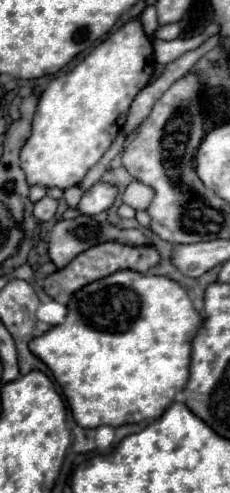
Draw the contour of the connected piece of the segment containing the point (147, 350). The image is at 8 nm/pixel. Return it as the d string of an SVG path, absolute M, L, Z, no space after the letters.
M116 271L100 281L94 281L86 287L82 287L80 291L76 291L68 303L68 315L66 315L66 321L52 327L48 333L32 339L30 343L30 351L40 357L48 369L54 373L58 385L62 387L68 403L70 403L70 409L72 409L72 415L76 419L76 423L80 427L88 427L88 429L96 429L100 425L110 425L110 427L120 427L124 423L140 423L144 419L158 419L166 407L174 401L174 395L178 391L182 391L188 383L188 371L190 371L190 349L192 349L192 339L194 335L198 333L200 325L202 325L204 317L194 309L186 289L182 285L178 285L176 281L168 279L168 277L156 277L156 275L142 275L138 271Z

